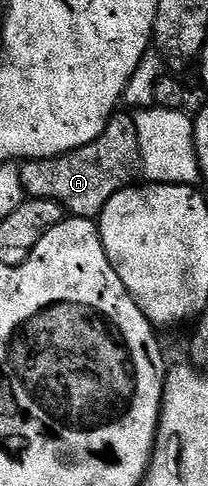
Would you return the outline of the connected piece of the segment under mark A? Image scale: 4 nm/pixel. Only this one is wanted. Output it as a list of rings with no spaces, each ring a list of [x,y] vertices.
[[[115,113],[104,132],[92,144],[59,158],[45,158],[23,162],[20,166],[22,193],[26,198],[52,200],[62,205],[67,215],[75,218],[97,219],[104,204],[139,181],[142,174],[140,140],[136,136],[136,124],[128,113]]]

